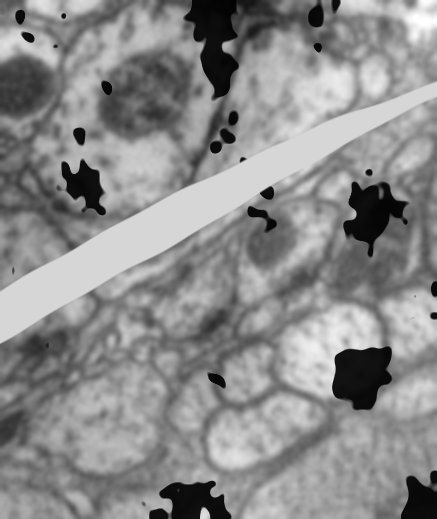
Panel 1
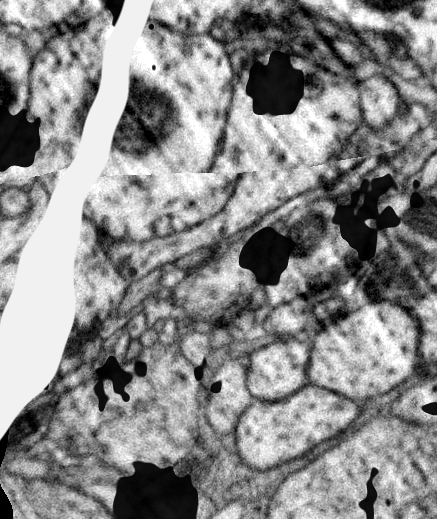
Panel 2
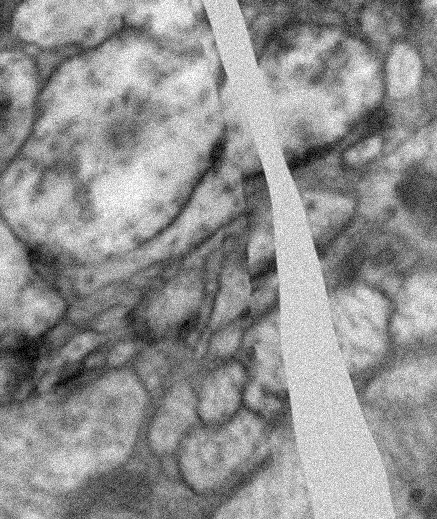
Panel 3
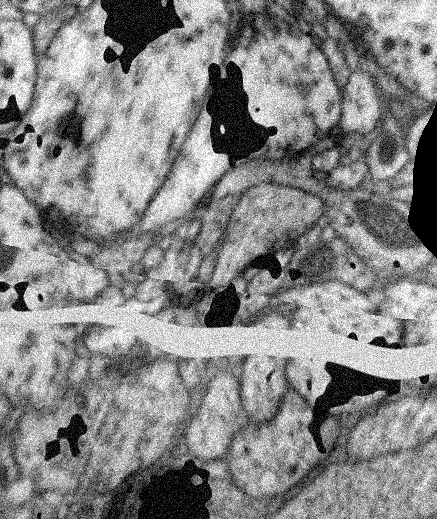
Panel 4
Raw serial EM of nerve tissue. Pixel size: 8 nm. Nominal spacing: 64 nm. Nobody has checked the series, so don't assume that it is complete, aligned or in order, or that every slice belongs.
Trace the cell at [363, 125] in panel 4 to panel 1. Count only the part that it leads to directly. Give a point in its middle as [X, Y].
[376, 77]

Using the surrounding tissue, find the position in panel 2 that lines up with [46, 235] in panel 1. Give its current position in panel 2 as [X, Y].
[93, 262]

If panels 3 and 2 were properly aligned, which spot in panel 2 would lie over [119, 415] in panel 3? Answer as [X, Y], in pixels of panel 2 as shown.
[179, 397]

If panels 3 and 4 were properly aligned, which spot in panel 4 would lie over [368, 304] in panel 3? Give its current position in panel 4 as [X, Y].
[343, 297]

